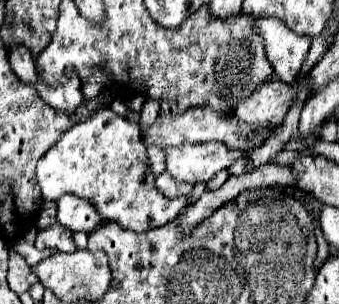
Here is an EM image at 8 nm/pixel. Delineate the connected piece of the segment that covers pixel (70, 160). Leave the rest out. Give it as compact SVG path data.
M99 108L91 118L71 126L61 136L61 140L53 148L49 148L47 154L37 162L35 176L37 176L37 186L41 190L43 200L59 200L61 194L73 194L73 196L85 198L95 206L103 222L117 222L121 228L127 228L133 232L145 232L151 228L165 226L187 206L187 198L183 196L167 198L155 188L153 184L155 176L147 170L145 146L141 140L139 126L127 122L123 116L115 114L111 108Z

